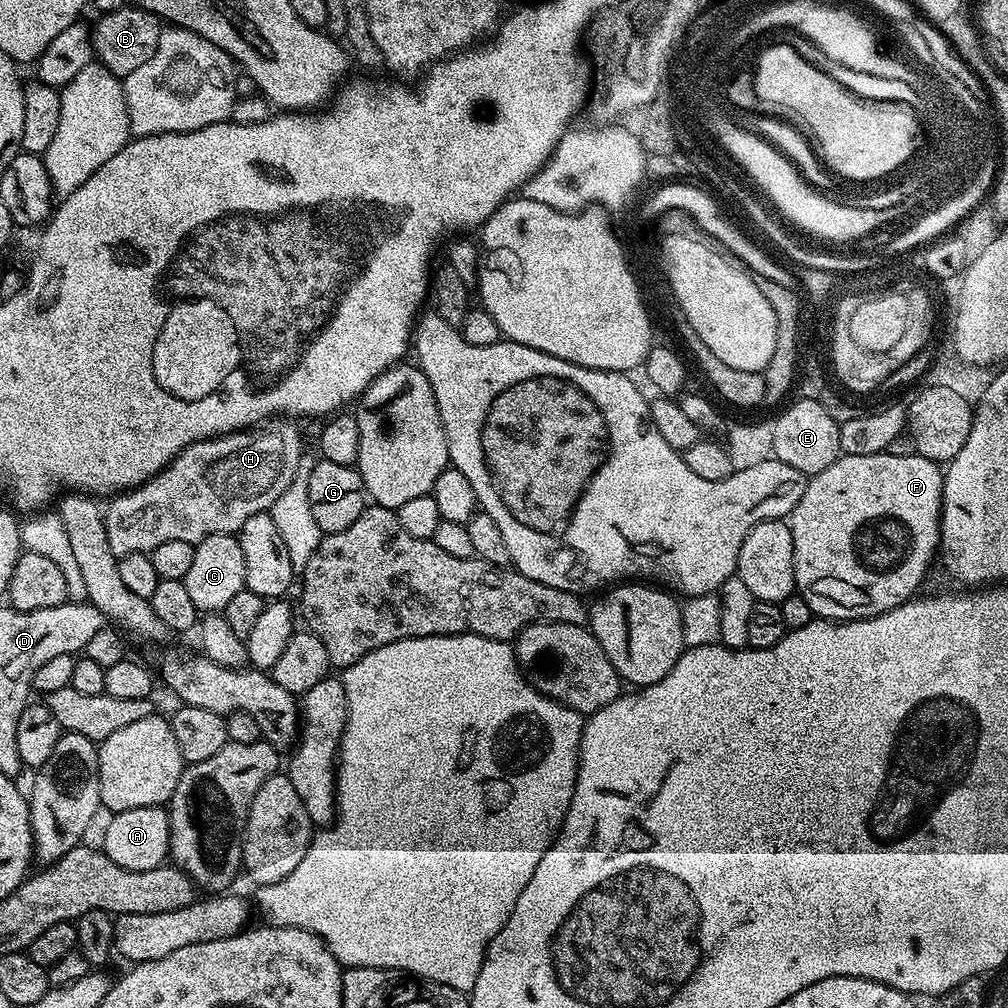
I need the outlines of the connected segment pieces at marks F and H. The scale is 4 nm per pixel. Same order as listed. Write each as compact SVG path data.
M888 451L878 454L842 454L826 470L809 479L806 494L802 494L798 506L794 506L790 523L794 538L794 578L796 592L809 604L813 617L821 620L865 620L878 614L886 614L886 610L894 610L907 600L917 595L916 587L924 580L932 560L937 559L940 547L940 511L942 510L942 490L944 489L944 473L941 465L935 460L927 460L921 456L899 456Z
M269 418L251 430L231 432L225 436L215 436L209 440L199 440L186 446L161 470L137 488L113 495L104 514L106 538L110 538L110 550L117 558L139 552L151 553L154 546L162 542L190 542L197 545L215 532L239 533L246 518L254 514L268 512L272 503L290 486L298 470L298 462L305 455L304 440L288 418Z

